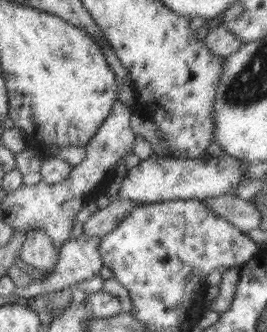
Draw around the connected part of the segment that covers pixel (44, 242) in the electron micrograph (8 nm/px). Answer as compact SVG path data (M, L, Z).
M42 229L28 231L20 250L19 259L24 265L31 264L34 268L47 270L48 273L57 265L59 259L59 251Z

